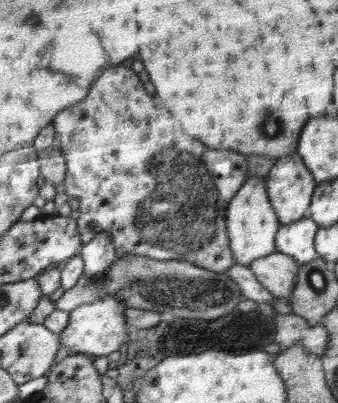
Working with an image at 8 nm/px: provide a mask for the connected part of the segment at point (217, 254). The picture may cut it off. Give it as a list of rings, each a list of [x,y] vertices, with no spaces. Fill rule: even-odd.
[[[125,66],[109,68],[97,80],[92,91],[89,92],[89,96],[80,103],[61,111],[51,122],[51,125],[56,129],[56,136],[61,141],[61,152],[64,152],[68,159],[68,178],[65,179],[64,184],[65,194],[69,197],[78,198],[79,218],[76,220],[76,224],[79,226],[80,240],[83,244],[87,244],[98,234],[106,232],[112,238],[116,258],[122,258],[126,254],[136,254],[136,256],[148,256],[153,260],[184,260],[185,262],[192,262],[201,268],[223,273],[237,263],[230,248],[230,240],[226,231],[225,213],[229,201],[239,191],[239,188],[243,186],[244,180],[247,178],[249,163],[247,156],[237,154],[237,152],[229,152],[229,150],[223,154],[221,150],[209,148],[207,145],[203,145],[201,141],[183,134],[184,129],[179,128],[179,124],[171,118],[171,114],[165,110],[163,102],[159,102],[159,100],[155,102],[155,98],[149,96],[143,90],[143,83],[139,82],[137,74],[131,68],[125,68]],[[89,222],[93,222],[95,225],[89,227]]]

